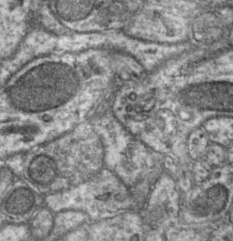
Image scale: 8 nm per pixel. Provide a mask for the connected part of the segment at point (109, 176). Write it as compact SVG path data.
M105 166L87 181L66 190L44 195L43 199L43 205L53 213L63 210L81 210L88 215L89 221L91 222L132 209L132 198L129 188L114 172Z

